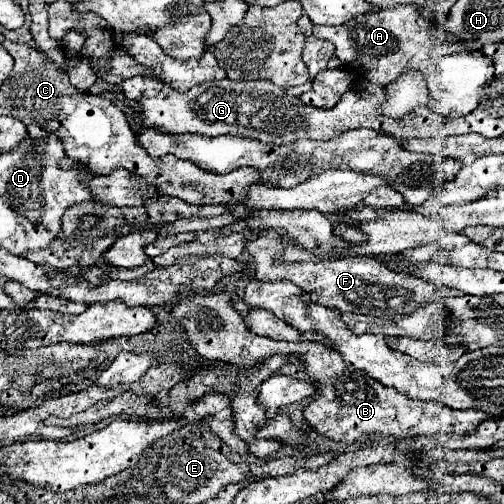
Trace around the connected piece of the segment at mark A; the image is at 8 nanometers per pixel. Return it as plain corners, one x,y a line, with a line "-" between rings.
412,4
370,12
342,26
314,26
314,36
336,46
336,58
358,70
366,80
386,86
406,68
416,68
428,82
428,108
450,118
466,116
478,106
482,92
494,80
494,62
482,50
468,50
466,42
436,30
436,22
424,20

